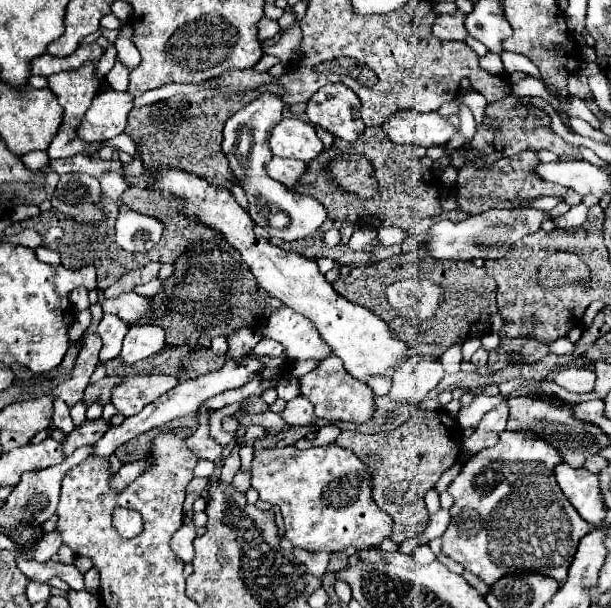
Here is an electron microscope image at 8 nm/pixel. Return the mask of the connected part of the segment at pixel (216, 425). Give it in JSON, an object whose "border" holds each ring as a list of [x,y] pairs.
{"border":[[[237,402],[220,408],[220,410],[214,410],[214,414],[212,414],[212,418],[210,418],[210,434],[212,434],[212,438],[216,438],[222,446],[234,442],[234,432],[226,432],[226,430],[222,428],[222,421],[227,416],[236,413],[243,404],[244,402]]]}

